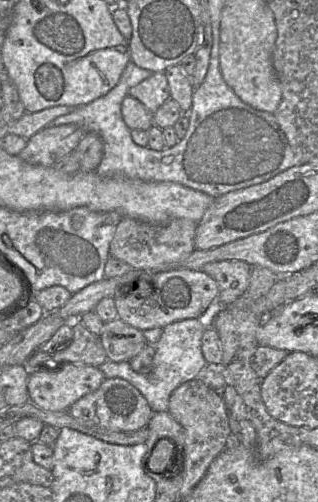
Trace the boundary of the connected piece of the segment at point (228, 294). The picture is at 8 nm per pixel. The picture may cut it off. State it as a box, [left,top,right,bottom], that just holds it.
[201,260,252,307]

